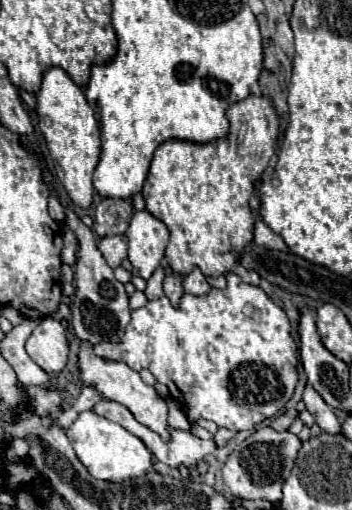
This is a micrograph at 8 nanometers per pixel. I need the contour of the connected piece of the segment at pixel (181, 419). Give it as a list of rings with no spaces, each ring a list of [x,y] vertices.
[[[167,399],[167,403],[169,403],[169,427],[173,427],[173,429],[183,429],[183,431],[191,431],[189,419],[187,419],[187,415],[183,413],[183,409],[181,409],[173,399]]]

